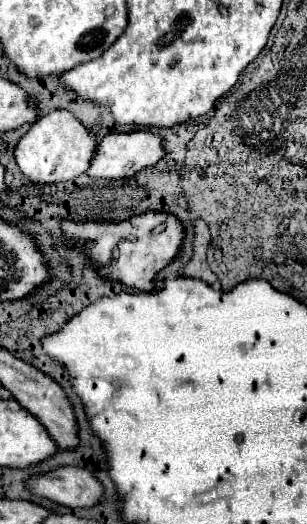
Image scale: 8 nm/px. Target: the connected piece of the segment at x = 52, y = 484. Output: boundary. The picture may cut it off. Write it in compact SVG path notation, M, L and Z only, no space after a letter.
M60 467L52 473L30 477L32 493L68 507L94 507L104 497L102 483L86 469Z

